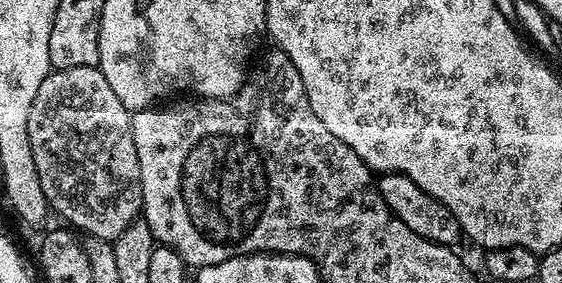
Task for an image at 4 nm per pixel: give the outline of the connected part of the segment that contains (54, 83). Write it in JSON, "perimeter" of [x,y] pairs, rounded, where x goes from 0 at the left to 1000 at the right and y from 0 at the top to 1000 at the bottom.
{"perimeter":[[[146,233],[144,240],[116,240],[114,247],[93,244],[91,258],[73,283],[73,311],[66,311],[66,339],[59,339],[59,382],[52,382],[52,523],[59,537],[59,580],[66,580],[66,622],[73,636],[73,678],[80,678],[85,731],[98,742],[135,816],[149,813],[149,830],[185,848],[203,848],[230,806],[233,784],[249,767],[254,735],[254,668],[251,664],[251,594],[244,565],[244,509],[237,509],[233,463],[235,392],[208,353],[201,311],[194,311],[194,283],[176,251],[174,233]]]}

